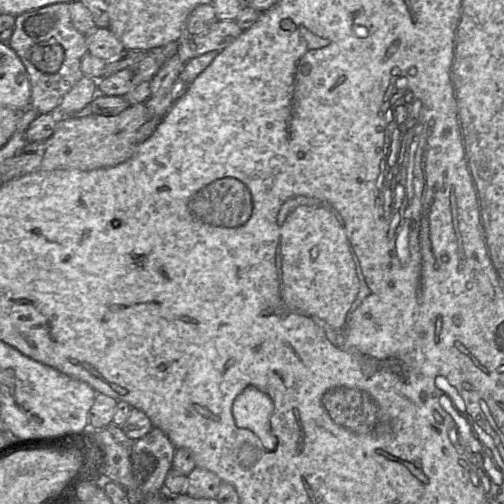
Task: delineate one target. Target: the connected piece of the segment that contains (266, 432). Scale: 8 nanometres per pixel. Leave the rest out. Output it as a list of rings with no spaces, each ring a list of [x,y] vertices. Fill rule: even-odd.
[[[248,386],[241,392],[232,405],[236,426],[253,432],[268,451],[274,451],[277,446],[270,427],[273,411],[271,398],[254,386]]]

